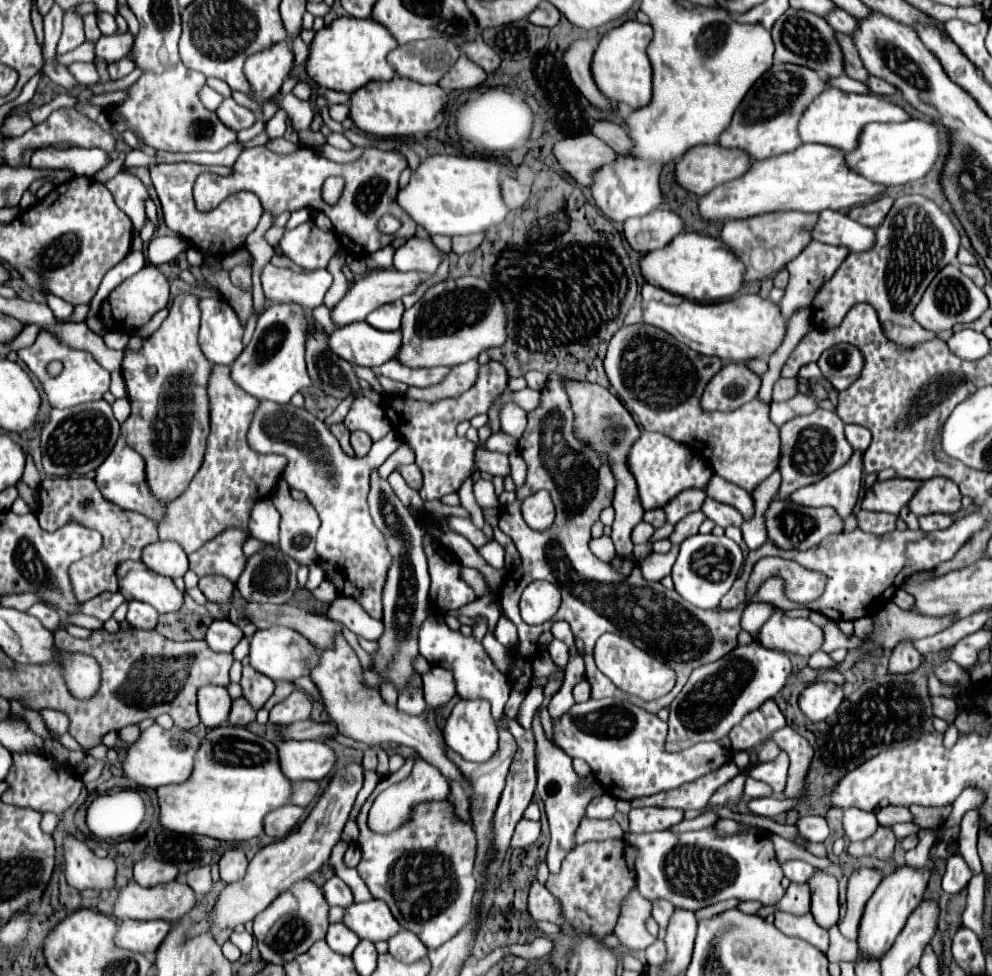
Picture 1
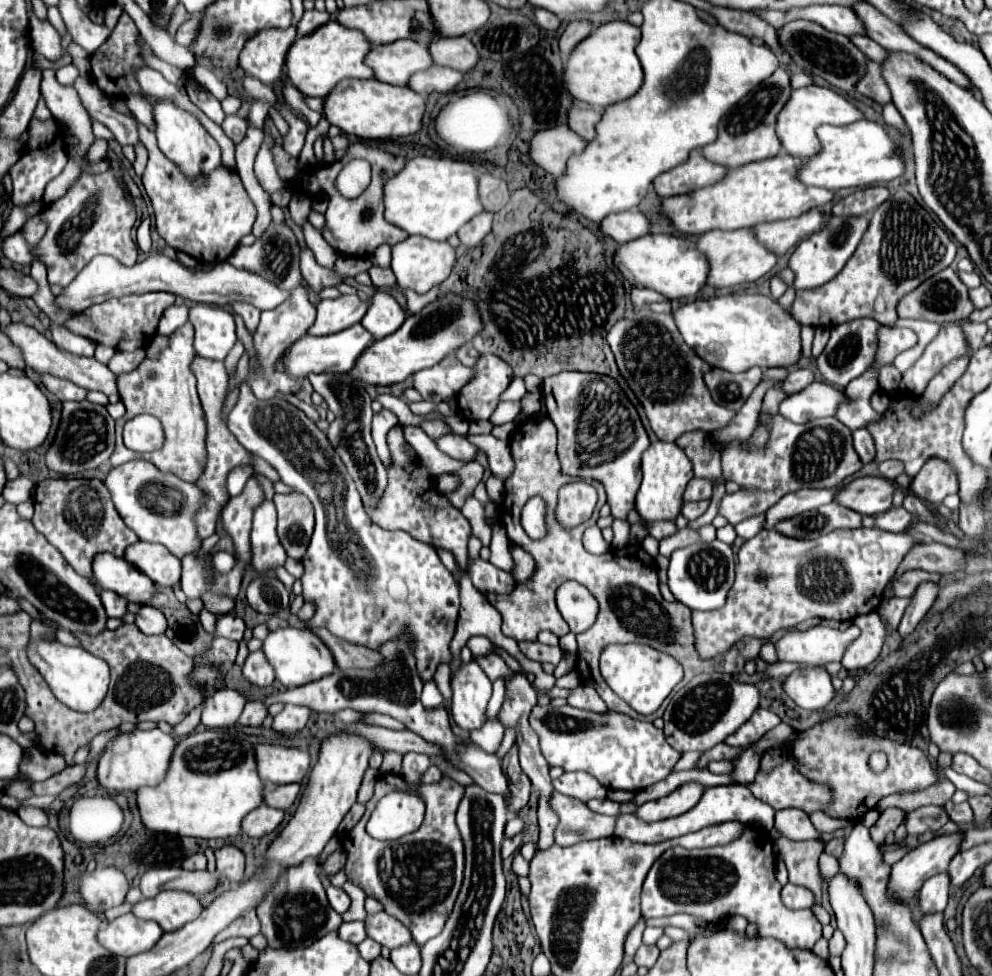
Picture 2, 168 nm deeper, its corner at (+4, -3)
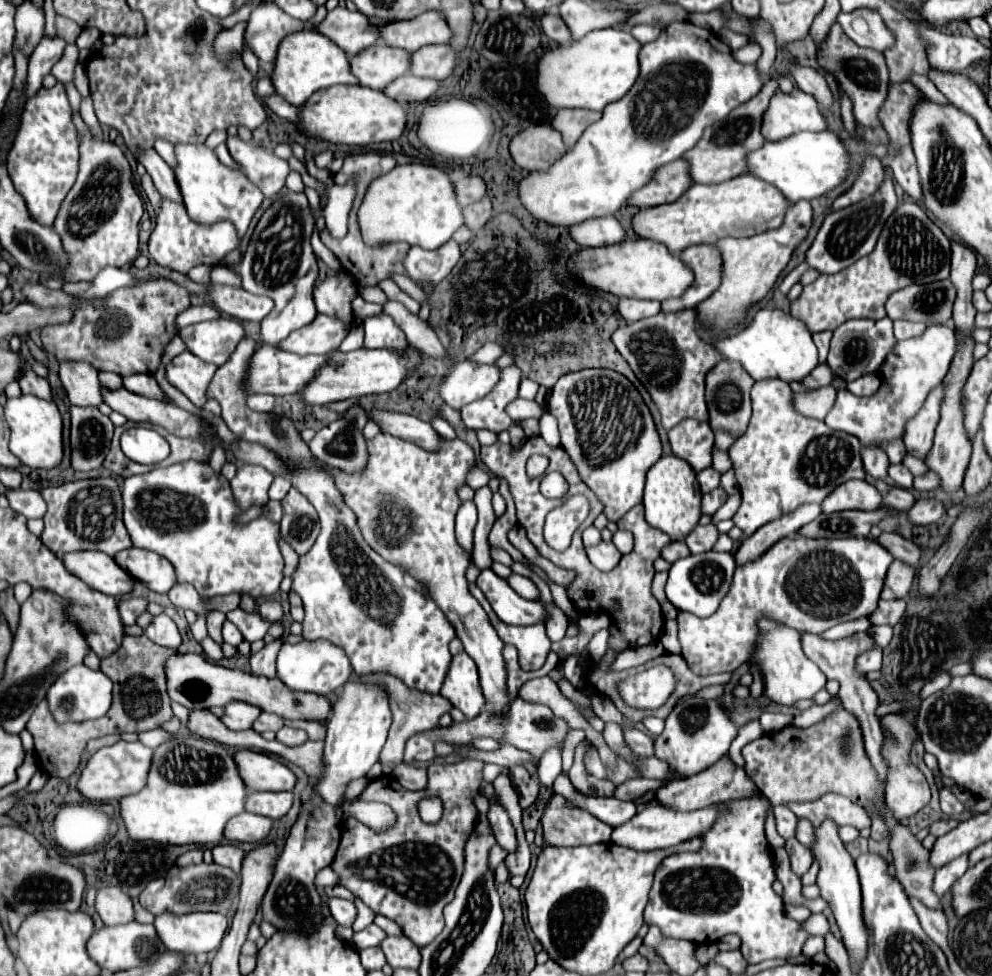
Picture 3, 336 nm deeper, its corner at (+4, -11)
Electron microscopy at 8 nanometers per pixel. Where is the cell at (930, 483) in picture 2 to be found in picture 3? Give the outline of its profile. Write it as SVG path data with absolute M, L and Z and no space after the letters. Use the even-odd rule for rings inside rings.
M955 332L955 338L957 338L957 352L955 352L951 368L943 380L945 396L943 396L943 406L941 406L941 420L937 424L937 430L935 430L935 444L933 444L927 460L925 460L929 470L933 470L941 476L941 480L943 480L941 488L945 488L947 492L953 492L961 486L969 458L971 458L971 442L967 438L967 432L963 430L963 386L965 386L965 382L971 374L971 366L975 362L973 360L975 340L961 336L957 332Z

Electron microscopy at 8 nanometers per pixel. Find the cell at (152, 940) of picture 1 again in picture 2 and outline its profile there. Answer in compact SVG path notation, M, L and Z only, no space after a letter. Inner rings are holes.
M123 914L113 922L107 922L99 932L99 942L119 956L135 956L151 950L161 938L163 930L157 922L145 922L133 914Z

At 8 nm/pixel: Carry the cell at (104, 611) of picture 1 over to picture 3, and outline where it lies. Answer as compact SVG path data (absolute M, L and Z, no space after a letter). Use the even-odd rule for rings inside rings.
M129 598L129 600L119 600L119 614L125 626L133 626L137 622L137 616L147 610L147 600L145 598Z

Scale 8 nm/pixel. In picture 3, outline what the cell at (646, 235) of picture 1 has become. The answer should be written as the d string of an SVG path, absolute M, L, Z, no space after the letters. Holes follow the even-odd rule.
M607 216L607 218L593 218L591 222L579 222L577 226L571 226L569 236L579 246L597 248L597 246L617 244L625 240L625 230L613 216Z

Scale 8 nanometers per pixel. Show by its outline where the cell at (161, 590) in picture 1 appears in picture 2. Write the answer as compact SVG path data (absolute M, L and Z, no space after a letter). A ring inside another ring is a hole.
M111 554L95 556L93 574L101 588L113 590L115 594L127 598L127 602L149 604L155 596L155 584L151 578L123 558L115 558Z

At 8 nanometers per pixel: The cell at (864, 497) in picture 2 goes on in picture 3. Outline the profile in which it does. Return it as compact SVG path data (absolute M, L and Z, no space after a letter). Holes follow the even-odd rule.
M851 480L837 486L823 502L821 510L825 514L841 512L841 510L875 510L881 504L881 494L875 486L867 484L865 480Z

